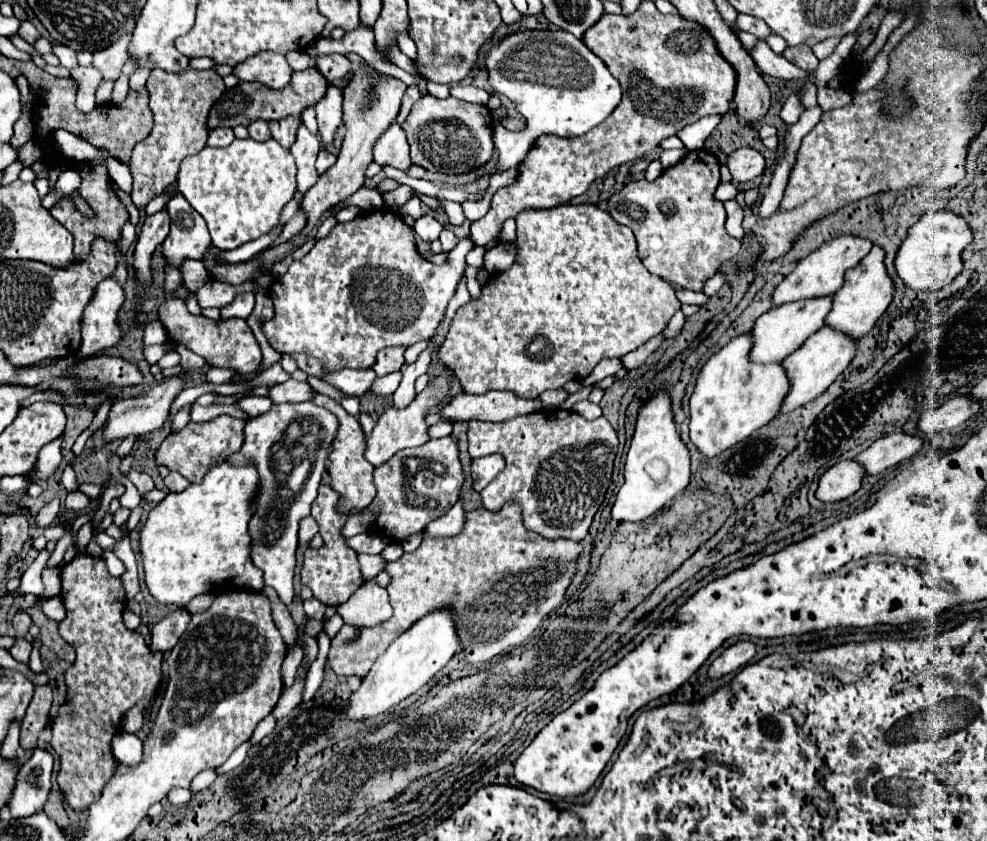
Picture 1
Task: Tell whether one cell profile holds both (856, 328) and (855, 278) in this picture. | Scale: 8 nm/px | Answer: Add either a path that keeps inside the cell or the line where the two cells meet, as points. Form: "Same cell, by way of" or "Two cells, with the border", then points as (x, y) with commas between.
Same cell, by way of (858, 306), (853, 287)

